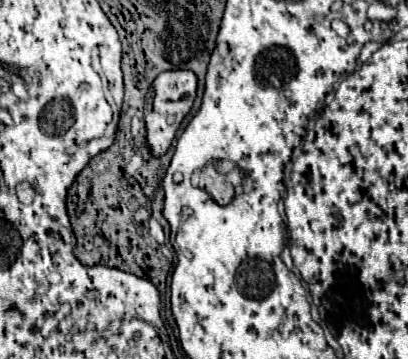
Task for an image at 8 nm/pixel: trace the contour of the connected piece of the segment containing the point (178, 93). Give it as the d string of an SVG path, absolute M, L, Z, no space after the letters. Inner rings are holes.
M169 70L169 72L161 72L153 84L151 90L147 94L147 102L145 102L145 122L147 122L147 142L151 146L151 152L155 156L161 156L167 152L167 148L171 146L183 118L189 114L193 102L197 96L197 76L195 72L189 70Z

